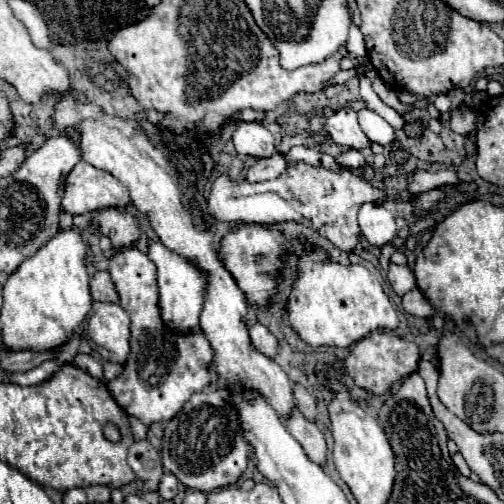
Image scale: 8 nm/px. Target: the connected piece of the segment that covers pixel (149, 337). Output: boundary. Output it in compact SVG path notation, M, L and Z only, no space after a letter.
M122 248L110 258L108 272L112 276L112 282L116 286L116 292L120 296L120 306L130 316L130 356L124 364L124 372L108 382L108 390L112 392L112 398L120 404L120 408L126 414L136 416L140 422L150 426L152 422L168 422L172 420L180 408L190 400L190 396L198 390L204 390L212 382L212 346L202 330L178 334L168 330L164 326L164 320L160 318L160 306L158 306L158 282L156 282L156 266L154 262L140 252L138 248Z

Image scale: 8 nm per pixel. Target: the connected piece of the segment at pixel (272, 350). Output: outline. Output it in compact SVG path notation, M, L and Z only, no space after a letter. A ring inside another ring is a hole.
M260 322L248 324L248 332L250 332L250 340L252 340L254 348L260 354L264 354L268 358L276 356L276 352L278 352L278 340L270 334L270 330L264 324L260 324Z

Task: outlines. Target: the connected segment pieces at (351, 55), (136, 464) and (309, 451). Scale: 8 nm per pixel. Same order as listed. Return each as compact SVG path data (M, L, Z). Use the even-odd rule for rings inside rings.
M352 18L352 26L348 32L348 58L342 60L342 68L352 68L352 66L358 66L364 62L368 62L364 36L360 34L360 28L354 24L354 18Z
M138 440L128 448L128 464L142 484L142 492L156 492L162 478L158 450L148 440Z
M294 410L288 418L288 424L286 424L288 432L300 442L300 446L304 448L306 456L318 464L318 466L326 466L326 440L324 440L324 434L320 432L320 428L314 424L314 422L308 422L298 410Z

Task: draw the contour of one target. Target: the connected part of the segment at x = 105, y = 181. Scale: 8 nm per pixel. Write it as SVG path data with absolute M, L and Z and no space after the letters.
M78 162L66 178L66 190L62 198L62 210L76 216L88 214L108 206L128 206L128 190L112 178L112 174Z

